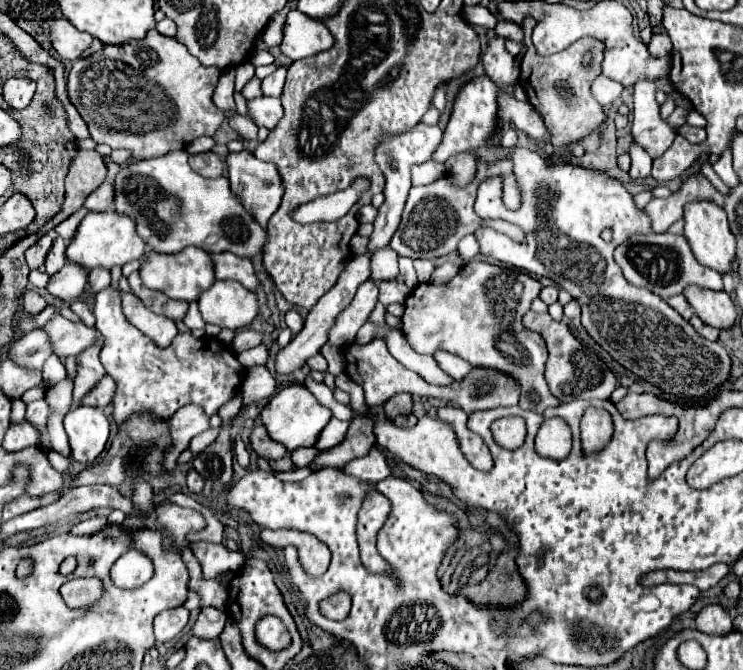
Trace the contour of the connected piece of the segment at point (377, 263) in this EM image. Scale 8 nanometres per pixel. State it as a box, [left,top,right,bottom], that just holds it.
[372,248,399,280]

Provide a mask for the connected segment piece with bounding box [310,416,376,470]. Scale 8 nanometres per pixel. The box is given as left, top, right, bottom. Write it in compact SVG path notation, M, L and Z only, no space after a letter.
M356 416L350 422L346 438L336 448L330 448L330 450L322 452L310 464L310 468L312 470L320 470L320 468L326 468L326 466L344 468L350 460L366 456L366 452L370 452L374 442L376 442L372 426L374 426L374 422L368 416Z

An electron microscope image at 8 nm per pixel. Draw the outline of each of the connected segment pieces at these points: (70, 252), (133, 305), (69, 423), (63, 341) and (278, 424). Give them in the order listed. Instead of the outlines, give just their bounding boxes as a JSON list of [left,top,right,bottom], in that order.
[[66,210,148,270],[118,290,178,348],[64,406,110,466],[42,312,104,358],[260,384,332,452]]

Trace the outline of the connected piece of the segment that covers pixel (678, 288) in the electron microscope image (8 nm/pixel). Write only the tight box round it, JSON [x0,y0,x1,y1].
[614,234,722,300]

